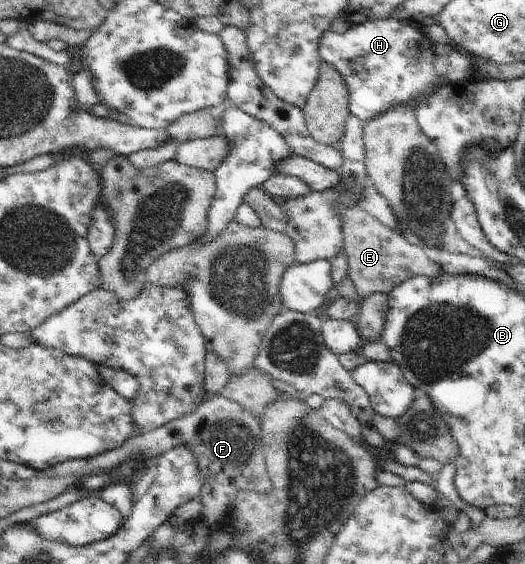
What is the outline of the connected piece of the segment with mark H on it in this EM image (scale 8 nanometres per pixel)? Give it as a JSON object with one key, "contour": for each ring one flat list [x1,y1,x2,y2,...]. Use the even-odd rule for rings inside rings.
{"contour":[[390,18,363,21,343,34,326,31,318,41,318,53,341,73,350,93,349,113,364,122,398,103,418,106,438,91,441,75,434,70,432,45,420,27]]}

